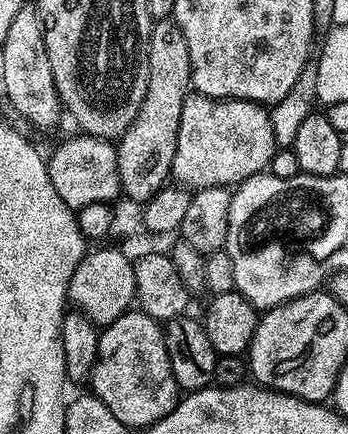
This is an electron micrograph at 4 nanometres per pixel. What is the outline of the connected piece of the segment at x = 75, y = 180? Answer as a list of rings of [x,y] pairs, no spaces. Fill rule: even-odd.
[[[80,132],[78,136],[61,142],[52,151],[51,157],[49,153],[46,158],[49,179],[53,179],[53,187],[57,190],[57,195],[61,195],[63,202],[76,211],[89,204],[114,202],[114,197],[120,196],[121,184],[112,142],[103,137],[91,137],[84,132]]]

